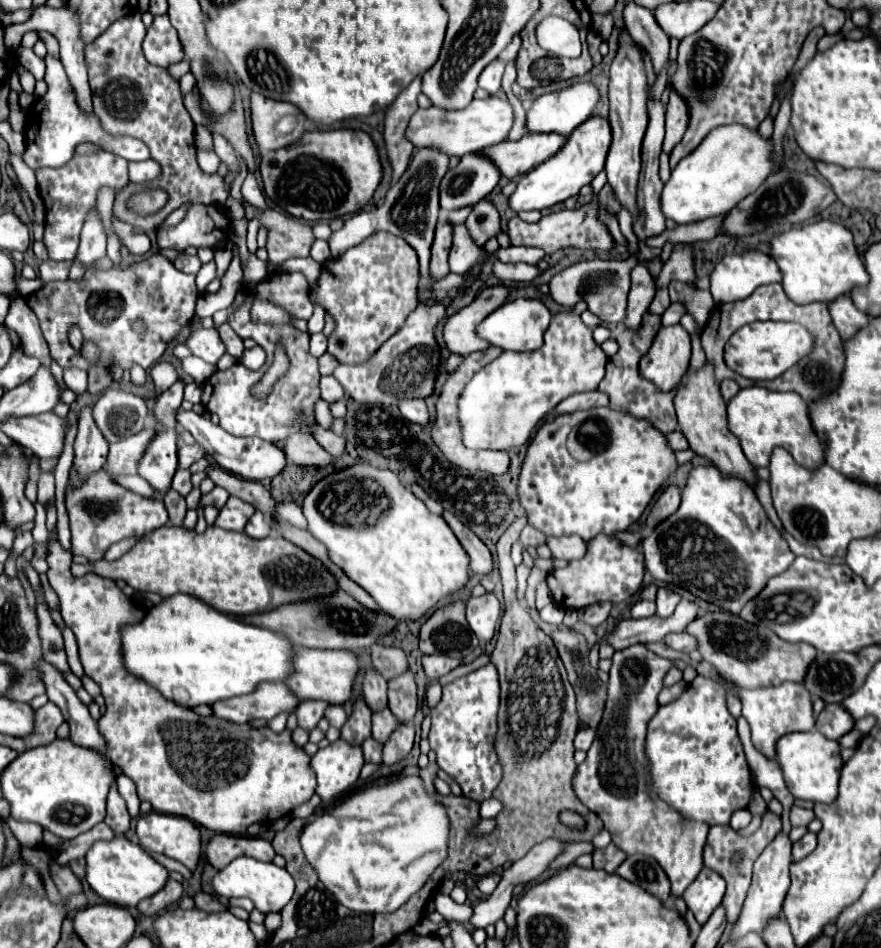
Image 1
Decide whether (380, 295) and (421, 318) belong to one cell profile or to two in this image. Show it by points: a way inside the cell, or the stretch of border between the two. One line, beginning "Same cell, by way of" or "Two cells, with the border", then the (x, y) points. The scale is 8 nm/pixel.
Two cells, with the border (341, 364), (359, 365), (368, 362), (368, 359), (371, 359), (372, 355), (375, 355), (376, 351), (404, 326), (407, 318), (420, 305)

